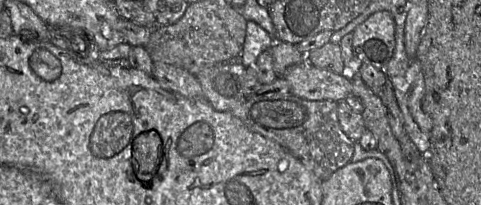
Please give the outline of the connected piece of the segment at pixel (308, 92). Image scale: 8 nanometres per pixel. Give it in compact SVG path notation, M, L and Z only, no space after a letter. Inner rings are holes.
M307 60L290 66L279 77L288 81L293 95L305 100L341 102L352 94L347 75L318 68Z

